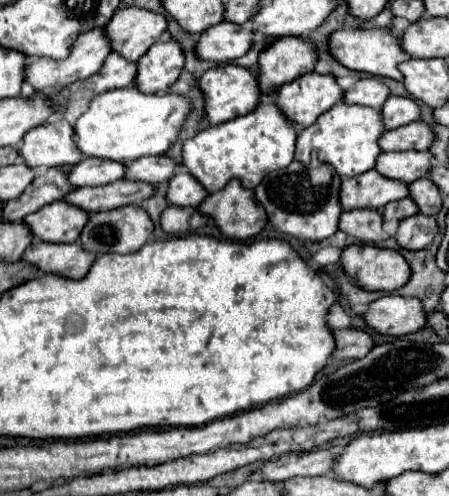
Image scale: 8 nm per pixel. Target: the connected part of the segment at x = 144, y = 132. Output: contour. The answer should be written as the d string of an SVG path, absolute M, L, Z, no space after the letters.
M134 84L98 94L88 110L76 120L76 146L84 156L130 162L142 156L164 154L178 136L188 114L188 100L174 94L142 94Z

